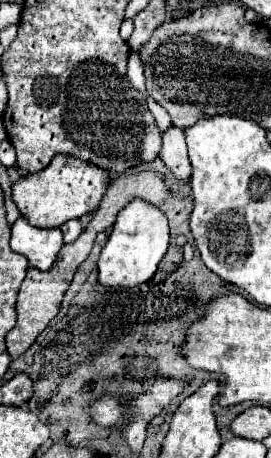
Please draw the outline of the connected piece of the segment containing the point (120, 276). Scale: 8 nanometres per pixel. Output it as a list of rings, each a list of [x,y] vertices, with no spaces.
[[[137,198],[117,214],[109,240],[97,260],[99,282],[107,288],[133,288],[143,282],[149,282],[167,248],[169,248],[169,226],[165,214],[159,208],[151,206],[149,202]]]

